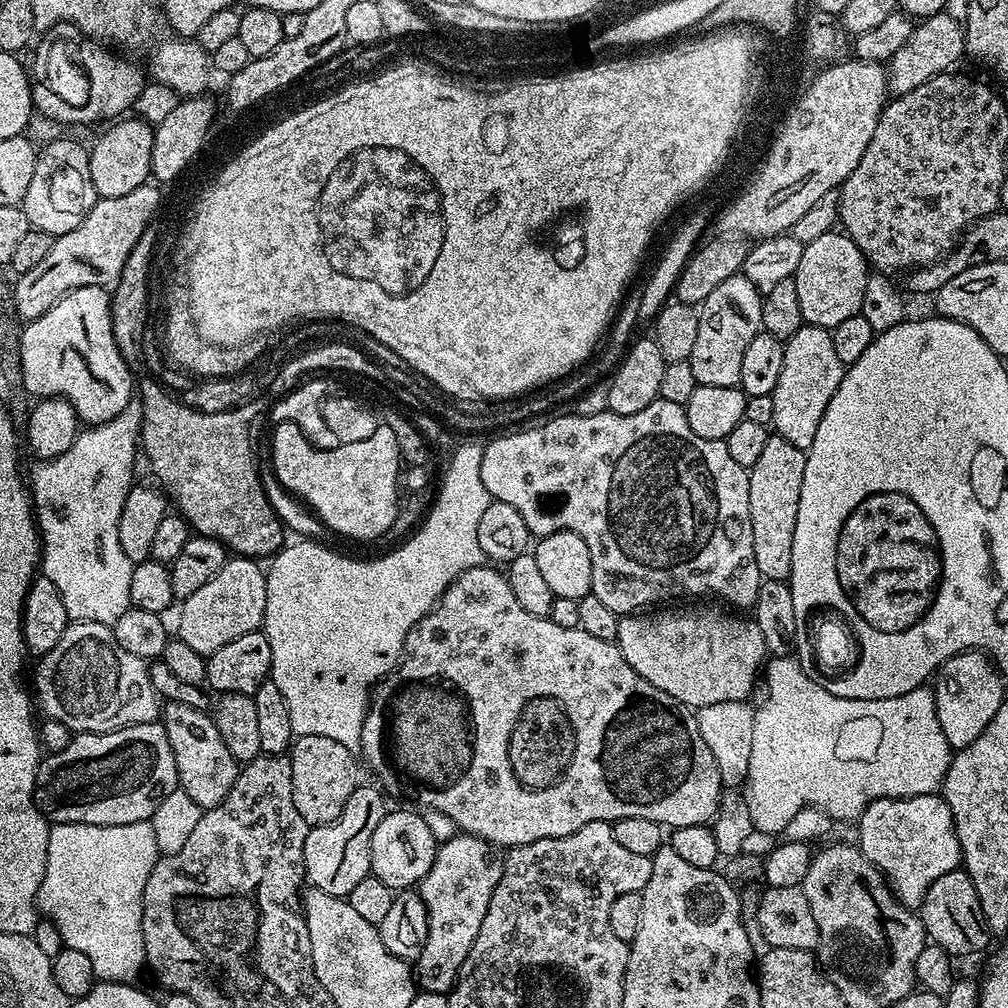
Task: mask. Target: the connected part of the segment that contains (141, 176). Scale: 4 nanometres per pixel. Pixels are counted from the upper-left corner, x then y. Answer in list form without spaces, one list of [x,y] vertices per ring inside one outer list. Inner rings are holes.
[[[120,118],[115,122],[109,123],[108,128],[100,137],[96,140],[96,145],[91,145],[88,157],[90,158],[90,178],[94,178],[94,186],[96,187],[96,195],[100,198],[118,198],[119,196],[125,196],[130,194],[130,190],[134,190],[138,186],[149,183],[150,177],[152,176],[152,151],[154,150],[154,128],[153,125],[147,124],[146,121],[139,118],[131,118],[132,120],[124,120],[128,118]]]

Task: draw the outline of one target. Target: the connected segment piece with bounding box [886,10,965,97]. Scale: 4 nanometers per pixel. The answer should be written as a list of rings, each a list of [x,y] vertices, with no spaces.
[[[945,10],[933,16],[923,17],[913,27],[910,38],[894,54],[892,59],[887,61],[886,71],[888,74],[888,90],[893,97],[906,94],[914,90],[914,86],[922,86],[930,78],[938,74],[955,69],[960,56],[965,55],[964,51],[964,29],[965,25],[960,24],[951,16],[951,11]]]

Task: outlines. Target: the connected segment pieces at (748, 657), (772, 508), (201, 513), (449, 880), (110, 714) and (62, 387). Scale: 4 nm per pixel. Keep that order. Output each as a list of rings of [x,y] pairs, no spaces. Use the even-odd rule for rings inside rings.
[[[676,608],[673,612],[644,610],[639,614],[620,616],[620,625],[615,643],[619,644],[626,662],[646,678],[658,690],[666,690],[670,698],[689,709],[697,710],[720,702],[747,701],[758,684],[756,675],[761,675],[766,664],[766,649],[762,630],[755,619],[743,620],[743,615],[731,611],[719,612],[716,608]]]
[[[775,434],[769,435],[758,462],[748,473],[750,482],[750,526],[754,530],[754,562],[761,577],[766,580],[788,580],[792,575],[794,558],[794,526],[798,522],[798,502],[802,498],[802,478],[806,474],[808,461],[805,449],[790,446],[786,438]]]
[[[185,403],[176,408],[176,428],[140,428],[140,444],[142,452],[150,452],[150,458],[154,458],[158,468],[166,474],[162,482],[167,490],[167,499],[187,520],[195,535],[209,536],[222,542],[229,553],[240,558],[271,558],[285,547],[286,529],[263,492],[257,468],[258,456],[252,453],[254,434],[248,430],[248,420],[252,420],[252,412],[256,412],[256,408],[247,408],[245,404],[241,407],[244,412],[232,408],[222,413],[206,413]]]
[[[457,834],[437,847],[434,866],[418,885],[428,911],[426,946],[422,946],[422,954],[414,962],[421,989],[451,992],[466,962],[466,954],[470,954],[478,930],[482,930],[482,918],[486,918],[490,898],[502,878],[503,869],[501,853],[477,836]]]
[[[85,620],[69,623],[62,638],[58,638],[58,646],[39,657],[37,664],[40,665],[36,668],[36,692],[44,707],[43,715],[49,720],[62,722],[73,733],[115,732],[117,728],[151,724],[157,719],[158,697],[148,677],[148,664],[122,650],[107,624]]]
[[[99,284],[74,289],[50,306],[46,314],[23,325],[20,365],[28,388],[68,400],[88,426],[112,420],[134,400],[133,369],[115,344],[112,297],[109,289]]]

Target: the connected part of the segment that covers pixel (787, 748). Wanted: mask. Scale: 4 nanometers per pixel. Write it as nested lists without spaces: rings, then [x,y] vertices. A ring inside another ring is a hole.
[[[773,656],[766,664],[766,683],[769,688],[769,697],[764,705],[755,709],[753,718],[754,736],[751,743],[749,772],[742,785],[747,809],[753,818],[753,826],[757,833],[776,832],[783,833],[784,827],[798,814],[798,810],[803,808],[817,808],[826,815],[832,817],[833,821],[852,820],[859,821],[861,814],[866,810],[868,804],[873,804],[875,800],[882,798],[894,798],[899,796],[930,796],[941,791],[944,779],[948,773],[948,767],[954,755],[954,749],[946,742],[942,734],[942,726],[938,722],[936,713],[936,694],[931,687],[921,686],[910,690],[906,694],[898,694],[894,698],[882,698],[881,700],[851,700],[850,698],[838,698],[830,694],[830,690],[822,690],[814,678],[802,670],[800,661],[792,656]]]

